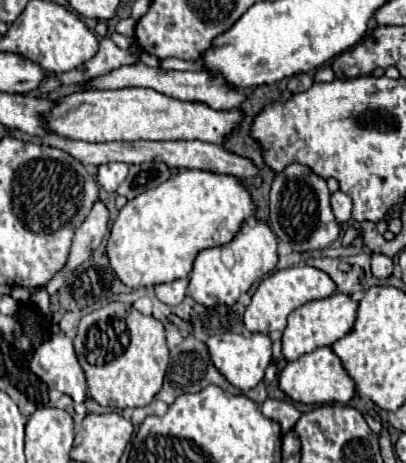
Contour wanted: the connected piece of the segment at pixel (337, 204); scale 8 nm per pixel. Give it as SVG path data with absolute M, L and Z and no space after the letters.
M340 190L332 194L332 212L340 224L348 222L352 216L352 200Z

